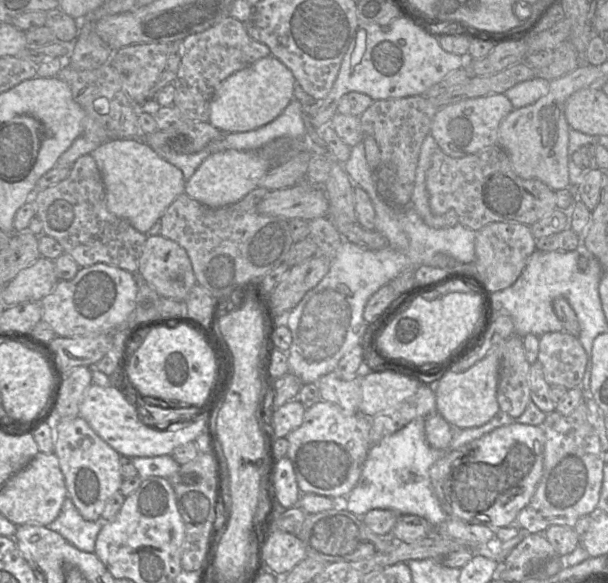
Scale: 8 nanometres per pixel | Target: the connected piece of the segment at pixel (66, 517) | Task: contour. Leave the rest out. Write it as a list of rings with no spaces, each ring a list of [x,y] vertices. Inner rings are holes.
[[[67,497],[58,517],[47,527],[64,537],[70,544],[84,552],[94,552],[97,536],[105,521],[85,520],[72,500]]]

